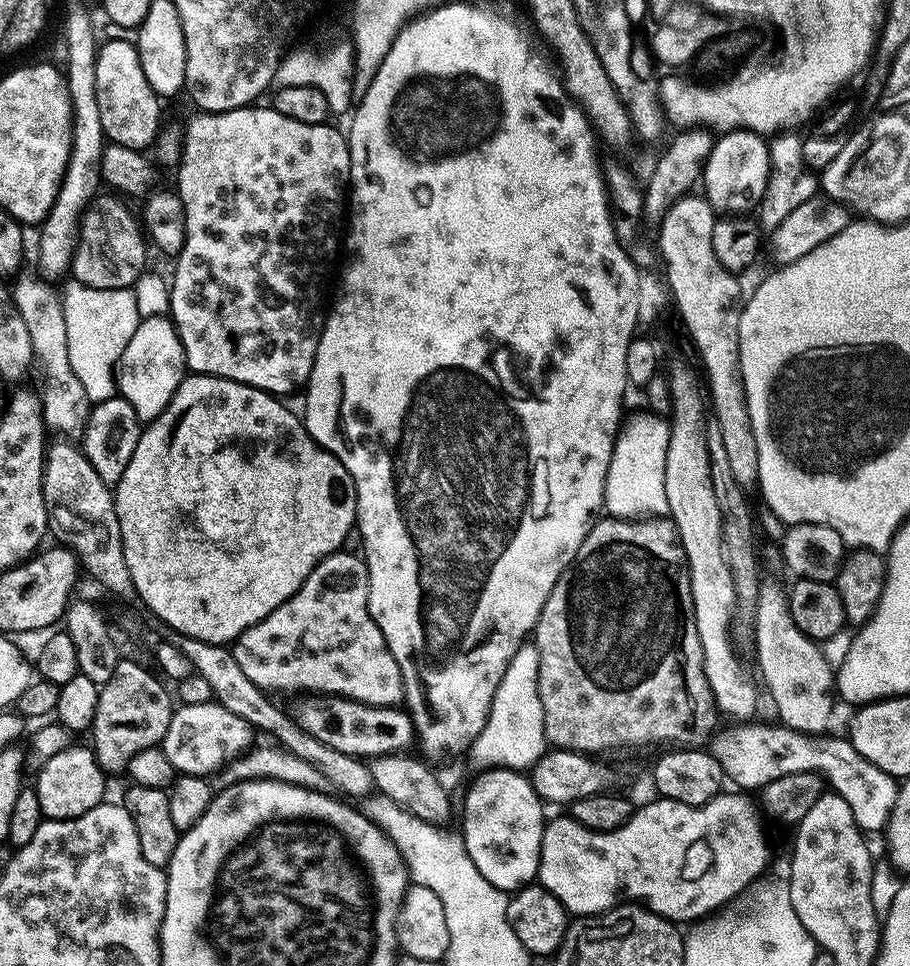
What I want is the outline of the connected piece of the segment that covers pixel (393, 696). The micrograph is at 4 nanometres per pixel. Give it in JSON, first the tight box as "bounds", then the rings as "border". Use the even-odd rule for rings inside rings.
{"bounds":[231,550,404,708],"border":[[[341,550],[335,552],[333,556],[325,558],[318,567],[312,571],[306,578],[306,582],[302,582],[302,586],[290,599],[282,602],[282,606],[278,606],[278,610],[274,610],[266,618],[262,618],[262,622],[258,622],[254,626],[250,626],[244,633],[238,637],[231,645],[234,658],[238,662],[238,666],[242,666],[246,678],[250,678],[250,682],[254,682],[259,688],[265,690],[294,691],[295,694],[327,694],[329,696],[345,696],[348,700],[357,700],[363,704],[373,704],[374,706],[382,706],[383,708],[391,708],[399,705],[404,699],[404,683],[402,682],[402,674],[398,662],[394,662],[394,654],[390,654],[390,650],[386,646],[386,638],[382,634],[382,630],[378,630],[378,626],[374,622],[374,618],[368,609],[368,567],[364,565],[363,555],[356,556],[349,550]]]}

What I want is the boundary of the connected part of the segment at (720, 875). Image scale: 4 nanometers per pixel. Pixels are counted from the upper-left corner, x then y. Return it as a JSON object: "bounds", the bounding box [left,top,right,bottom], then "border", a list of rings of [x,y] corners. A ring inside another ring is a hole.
{"bounds":[538,791,772,922],"border":[[[731,791],[693,808],[682,802],[656,798],[645,808],[637,807],[621,828],[609,832],[591,832],[568,814],[557,820],[549,819],[542,834],[538,883],[557,896],[566,911],[576,918],[609,912],[625,902],[639,902],[673,922],[695,922],[711,916],[757,883],[767,873],[764,871],[772,856],[758,804],[756,809],[755,802],[748,797],[751,795]]]}

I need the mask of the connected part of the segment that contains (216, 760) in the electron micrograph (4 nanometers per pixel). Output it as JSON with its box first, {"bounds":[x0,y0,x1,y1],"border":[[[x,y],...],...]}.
{"bounds":[162,702,254,778],"border":[[[215,702],[202,705],[180,704],[172,713],[162,747],[177,773],[208,778],[247,753],[254,744],[252,735],[252,725],[238,718],[238,714],[230,714],[226,706]]]}

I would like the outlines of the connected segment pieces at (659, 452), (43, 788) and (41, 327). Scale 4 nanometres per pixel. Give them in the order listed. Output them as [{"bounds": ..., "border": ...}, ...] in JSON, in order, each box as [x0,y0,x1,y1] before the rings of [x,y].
[{"bounds":[603,410,671,520],"border":[[[651,410],[632,412],[623,417],[616,433],[610,470],[606,470],[603,511],[617,520],[629,518],[664,518],[666,502],[666,450],[670,446],[671,423]]]},{"bounds":[34,746,106,820],"border":[[[69,746],[66,750],[62,750],[62,754],[54,754],[54,758],[50,758],[50,762],[43,764],[35,775],[34,787],[44,818],[73,820],[86,814],[86,810],[94,810],[94,806],[105,803],[104,780],[106,780],[106,774],[100,768],[96,754],[91,747]]]},{"bounds":[11,275,90,438],"border":[[[21,275],[11,289],[12,301],[18,306],[18,314],[22,314],[22,322],[26,322],[26,330],[30,330],[32,355],[39,364],[44,364],[44,423],[49,433],[57,432],[60,438],[83,437],[88,425],[90,401],[86,389],[70,366],[67,354],[66,314],[61,293],[56,292],[51,283],[40,279],[39,275]]]}]

